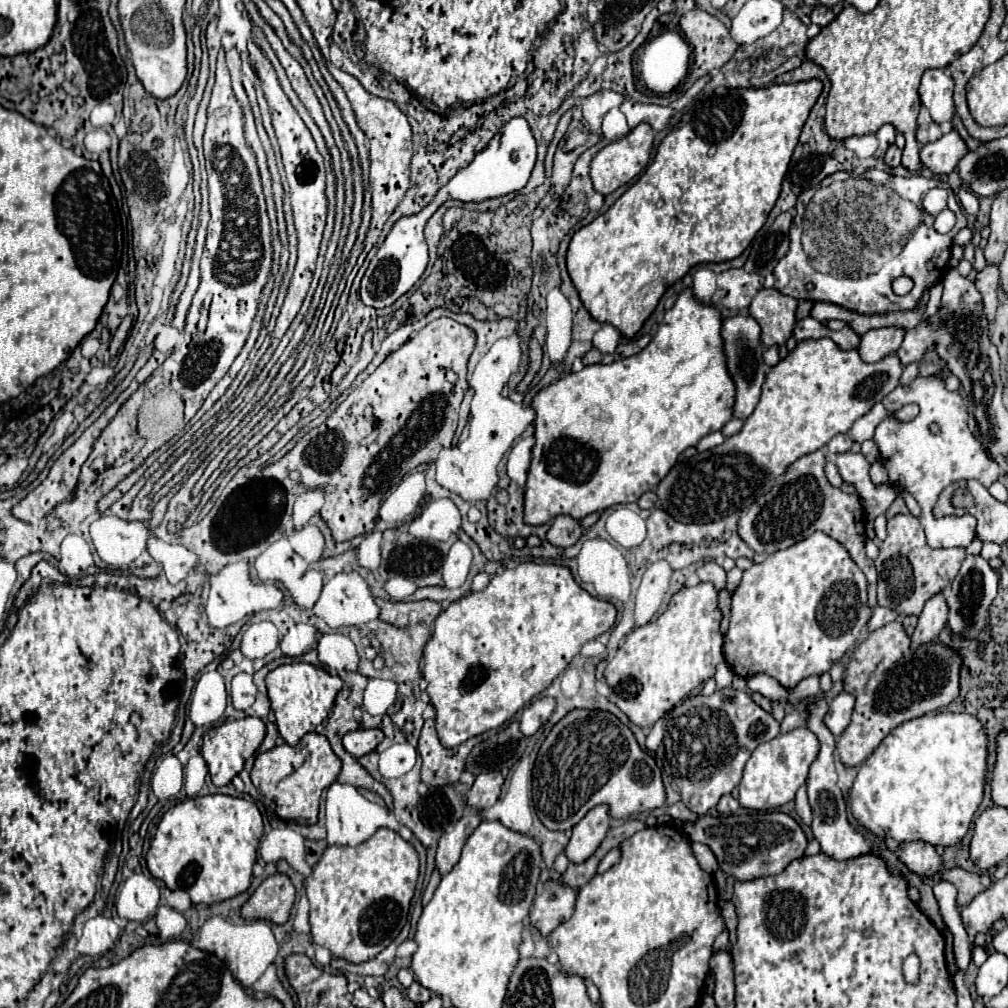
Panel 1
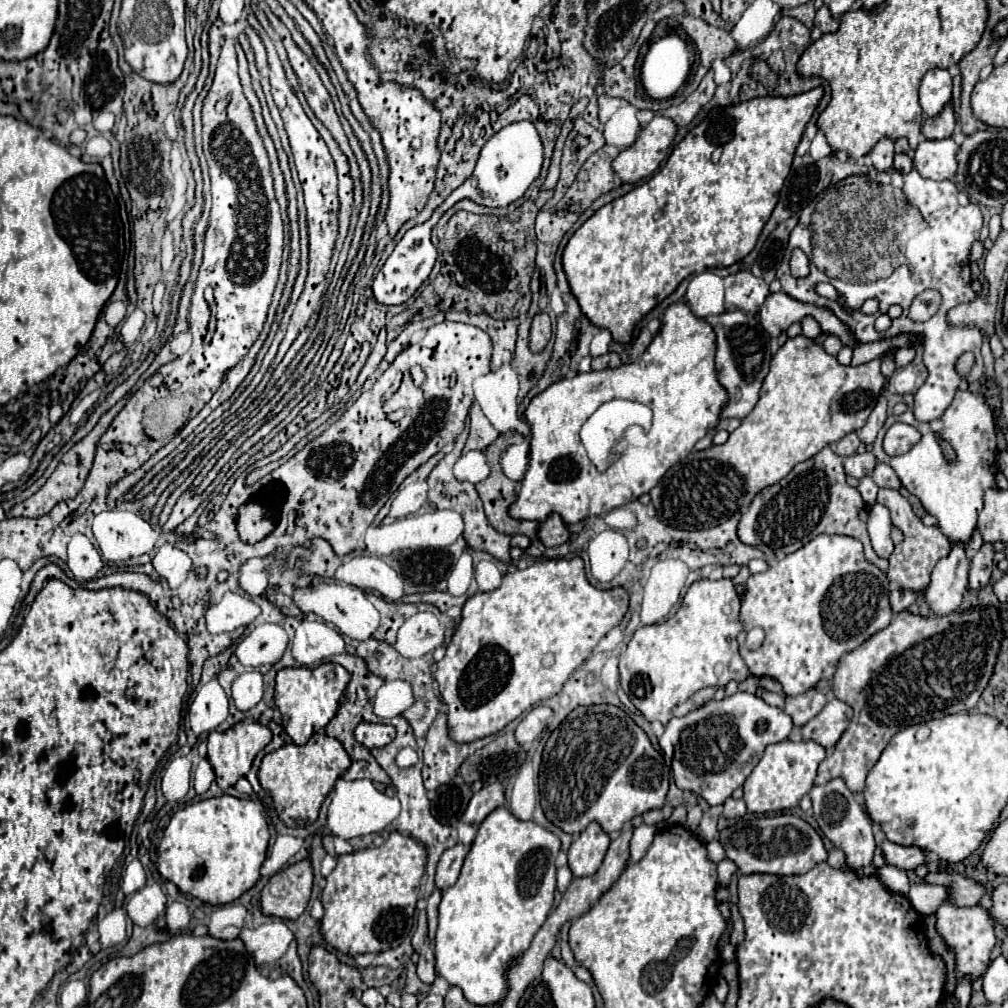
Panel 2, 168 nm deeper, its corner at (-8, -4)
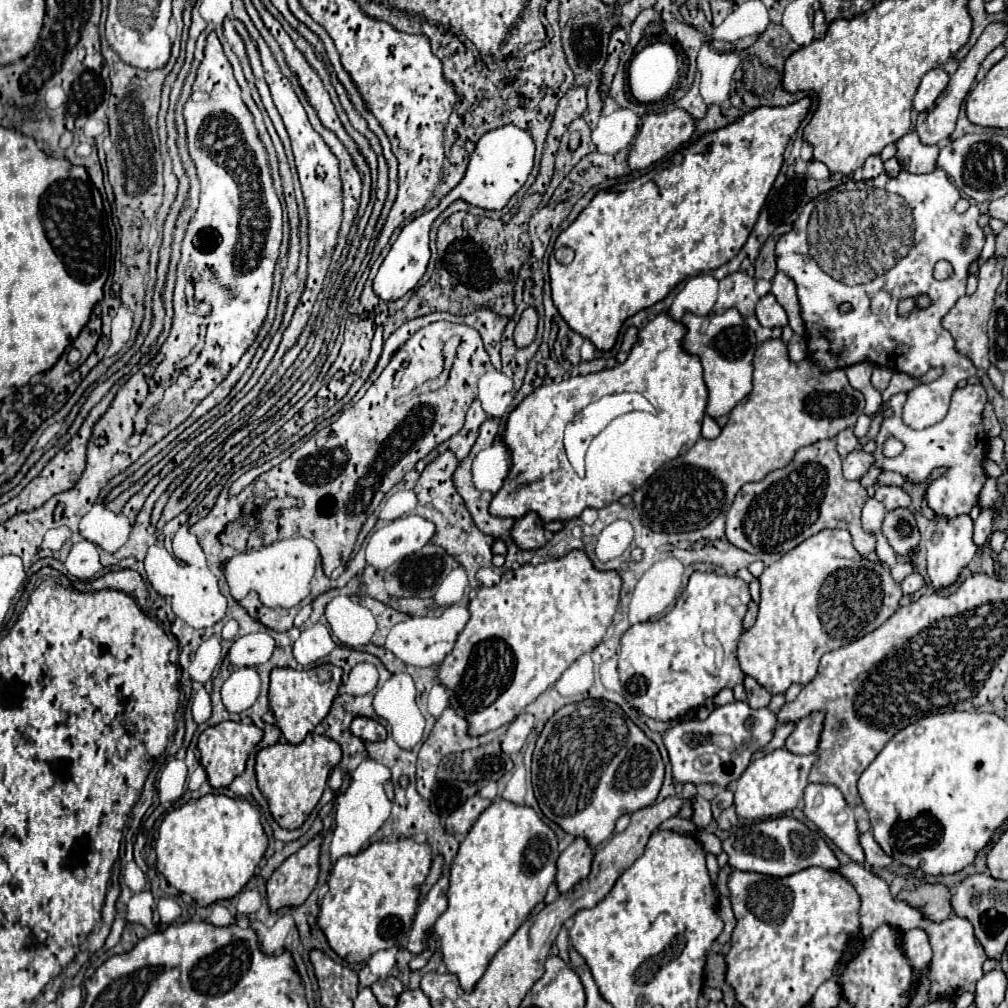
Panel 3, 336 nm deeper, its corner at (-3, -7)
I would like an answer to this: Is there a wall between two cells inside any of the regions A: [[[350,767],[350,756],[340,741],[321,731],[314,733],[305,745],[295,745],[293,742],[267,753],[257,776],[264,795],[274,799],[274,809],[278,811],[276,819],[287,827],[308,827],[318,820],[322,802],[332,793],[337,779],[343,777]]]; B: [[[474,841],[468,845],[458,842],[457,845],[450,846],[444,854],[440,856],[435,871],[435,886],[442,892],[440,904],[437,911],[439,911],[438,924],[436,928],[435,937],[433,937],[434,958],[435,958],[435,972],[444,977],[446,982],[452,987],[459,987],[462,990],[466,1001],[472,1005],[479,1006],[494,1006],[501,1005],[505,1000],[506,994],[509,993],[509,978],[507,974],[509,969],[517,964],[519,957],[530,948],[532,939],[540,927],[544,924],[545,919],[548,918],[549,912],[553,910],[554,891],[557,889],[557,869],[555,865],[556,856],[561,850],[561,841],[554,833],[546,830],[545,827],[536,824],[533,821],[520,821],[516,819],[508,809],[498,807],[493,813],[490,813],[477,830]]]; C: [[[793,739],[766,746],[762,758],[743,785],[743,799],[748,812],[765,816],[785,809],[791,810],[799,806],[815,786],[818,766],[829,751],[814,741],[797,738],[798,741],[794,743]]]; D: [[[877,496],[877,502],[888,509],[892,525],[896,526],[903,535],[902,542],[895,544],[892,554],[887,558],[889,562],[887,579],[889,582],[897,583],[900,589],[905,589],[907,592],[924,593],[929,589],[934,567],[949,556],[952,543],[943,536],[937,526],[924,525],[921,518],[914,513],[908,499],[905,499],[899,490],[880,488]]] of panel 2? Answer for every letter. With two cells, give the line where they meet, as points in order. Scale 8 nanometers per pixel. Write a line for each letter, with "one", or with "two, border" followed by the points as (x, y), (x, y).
A: one
B: two, border (471, 845), (457, 879), (442, 892)
C: one
D: one

